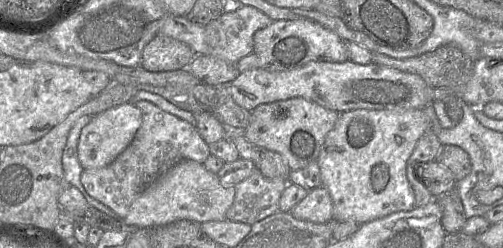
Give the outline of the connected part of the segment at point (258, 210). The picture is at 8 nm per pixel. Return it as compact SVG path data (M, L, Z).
M255 167L249 177L234 185L235 198L233 204L226 212L225 219L252 225L276 213L279 211L281 194L288 182L288 180L283 178L267 178Z

